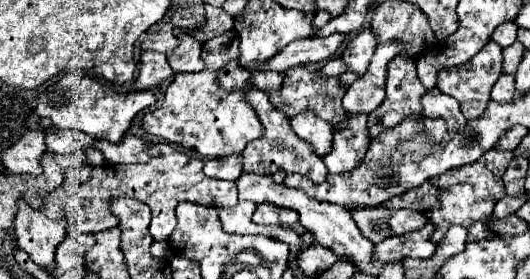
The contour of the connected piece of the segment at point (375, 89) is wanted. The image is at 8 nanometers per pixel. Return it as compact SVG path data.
M377 45L371 65L363 77L359 77L343 97L347 113L371 113L385 99L385 75L387 63L399 53L399 45Z

